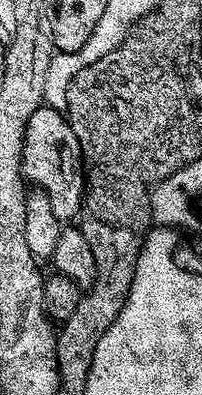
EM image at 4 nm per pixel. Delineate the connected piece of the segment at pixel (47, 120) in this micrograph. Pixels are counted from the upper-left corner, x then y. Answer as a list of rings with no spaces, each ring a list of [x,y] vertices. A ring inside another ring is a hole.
[[[44,104],[37,112],[33,112],[33,116],[29,116],[22,156],[24,179],[47,195],[53,212],[60,220],[74,219],[76,216],[71,210],[76,214],[80,213],[80,207],[75,202],[81,206],[84,202],[85,185],[83,186],[79,169],[85,163],[85,155],[77,136],[73,136],[73,128],[60,111],[52,110]]]

